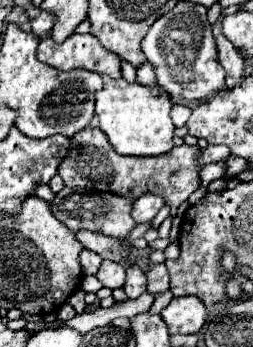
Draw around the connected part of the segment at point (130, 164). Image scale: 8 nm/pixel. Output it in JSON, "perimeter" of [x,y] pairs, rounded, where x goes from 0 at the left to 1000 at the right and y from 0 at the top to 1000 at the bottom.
{"perimeter":[[[383,366],[320,372],[281,401],[281,435],[233,476],[233,504],[249,510],[265,539],[312,539],[312,545],[375,545],[375,550],[439,550],[470,556],[518,579],[557,568],[565,556],[613,556],[652,573],[652,585],[676,591],[676,620],[692,620],[692,602],[739,579],[739,568],[787,545],[794,510],[787,493],[818,470],[897,464],[905,429],[889,418],[818,418],[818,429],[787,429],[779,418],[715,418],[684,424],[660,447],[621,452],[494,452],[455,441],[455,429],[431,418],[415,383]]]}

